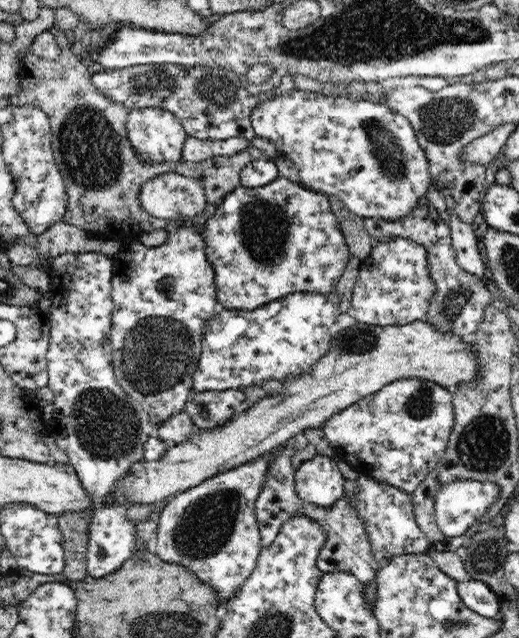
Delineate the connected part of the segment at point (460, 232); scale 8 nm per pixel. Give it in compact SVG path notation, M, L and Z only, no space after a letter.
M447 207L447 214L449 215L450 238L453 249L456 251L458 266L467 273L490 282L489 278L485 278L485 266L481 260L477 238L471 224L461 221L452 208Z

